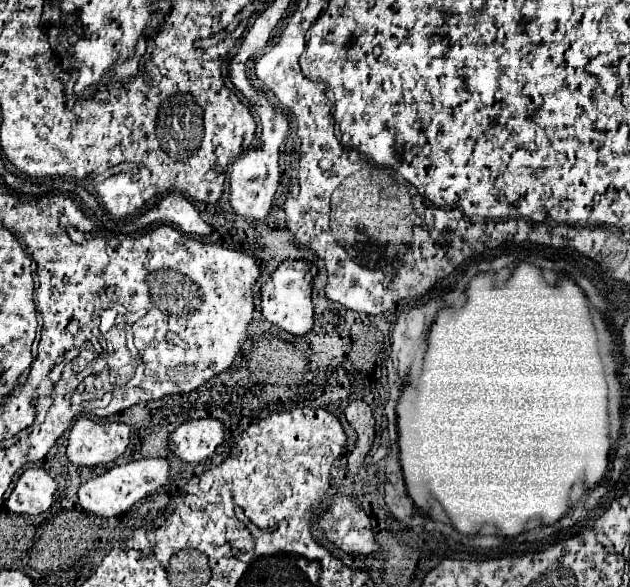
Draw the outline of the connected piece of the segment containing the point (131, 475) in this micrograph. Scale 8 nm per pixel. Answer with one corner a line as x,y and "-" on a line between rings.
139,459
127,465
113,467
105,471
103,475
83,483
79,487
79,503
85,511
91,511
103,518
117,516
127,511
131,505
135,505
145,495
157,491
161,485
165,485
169,479
169,463
167,459

